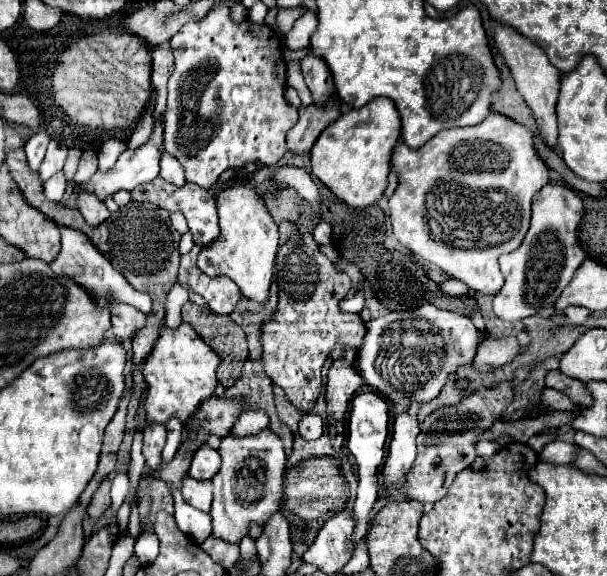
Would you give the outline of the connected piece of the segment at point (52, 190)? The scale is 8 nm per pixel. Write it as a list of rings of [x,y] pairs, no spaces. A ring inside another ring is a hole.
[[[58,172],[58,174],[54,174],[50,180],[44,182],[44,190],[46,190],[46,198],[48,198],[48,200],[56,200],[56,202],[60,202],[67,188],[68,180],[66,180],[64,172]]]

